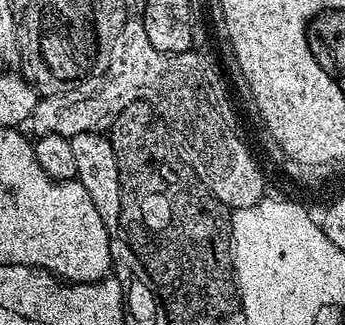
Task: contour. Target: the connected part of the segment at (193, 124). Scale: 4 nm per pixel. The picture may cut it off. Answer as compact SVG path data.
M130 20L122 28L118 40L114 44L114 52L110 60L110 68L101 78L78 88L74 92L65 94L50 94L39 99L30 119L31 125L36 125L35 133L57 134L63 138L73 138L82 132L102 134L111 131L114 120L122 108L132 102L149 102L156 109L157 114L164 119L169 131L177 139L184 138L182 154L192 171L204 183L222 205L232 210L250 208L261 201L260 176L255 166L249 161L244 146L240 145L237 137L236 121L233 121L232 110L224 94L220 78L213 71L214 64L210 60L203 61L195 49L181 54L167 54L158 52L154 44L150 44L150 36L146 36L143 21Z

